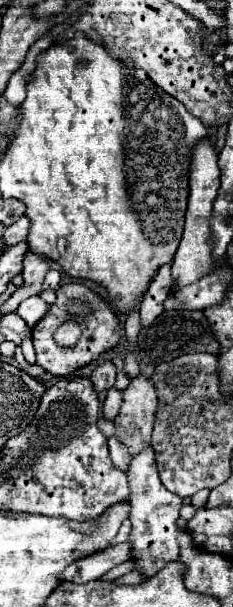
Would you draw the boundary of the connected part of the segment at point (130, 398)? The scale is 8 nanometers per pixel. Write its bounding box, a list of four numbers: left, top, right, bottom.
[114,376,158,456]

